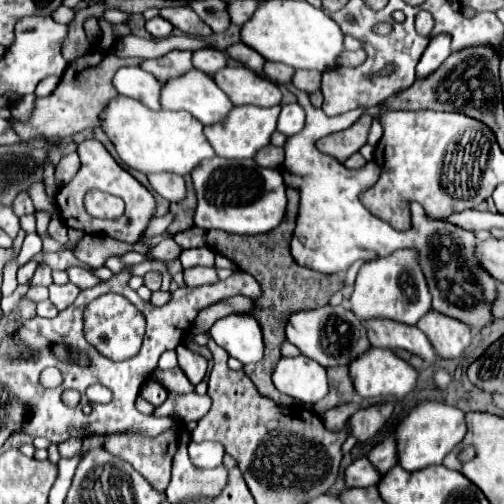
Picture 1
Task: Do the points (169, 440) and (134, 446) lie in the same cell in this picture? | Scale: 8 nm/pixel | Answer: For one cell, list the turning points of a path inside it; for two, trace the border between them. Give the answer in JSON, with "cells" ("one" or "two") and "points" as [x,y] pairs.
{"cells":"one","points":[[152,442]]}

